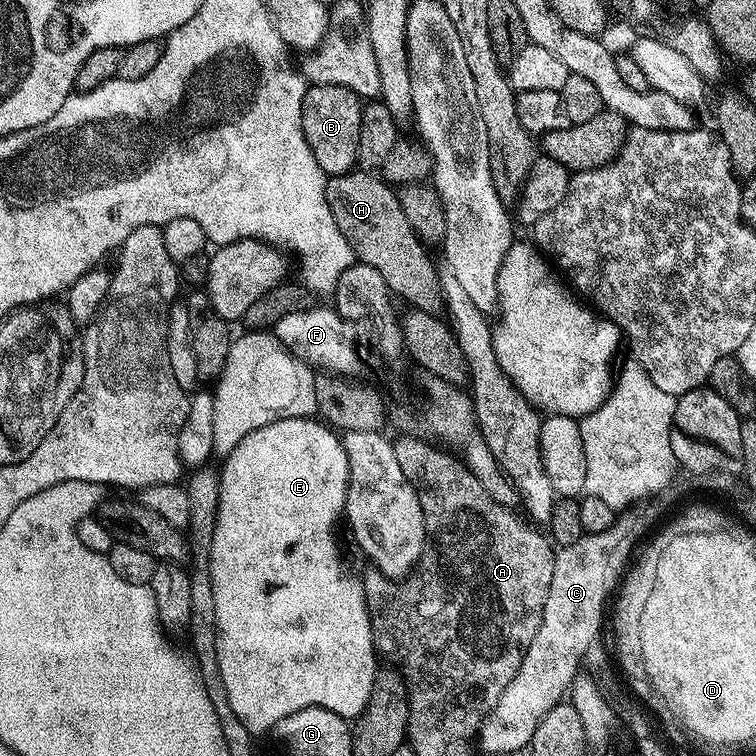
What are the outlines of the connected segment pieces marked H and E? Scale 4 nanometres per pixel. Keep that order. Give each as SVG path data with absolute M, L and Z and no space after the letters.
M368 170L329 176L324 189L334 222L338 222L338 230L342 230L352 247L353 257L359 263L374 266L374 270L382 274L382 282L386 282L389 292L399 299L401 296L405 305L422 310L428 316L443 317L446 305L441 273L436 273L436 264L428 257L429 249L414 234L406 214L402 214L397 189Z
M286 418L270 426L262 426L262 430L254 430L254 434L246 434L236 449L223 457L222 464L224 469L221 467L218 472L218 518L214 526L214 542L210 546L210 578L214 582L214 614L218 617L218 665L231 709L252 734L271 733L282 718L307 708L325 708L345 718L360 716L374 686L378 653L372 641L372 623L361 581L351 580L344 573L340 550L336 546L336 519L341 519L344 503L348 500L348 459L343 439L319 419Z

